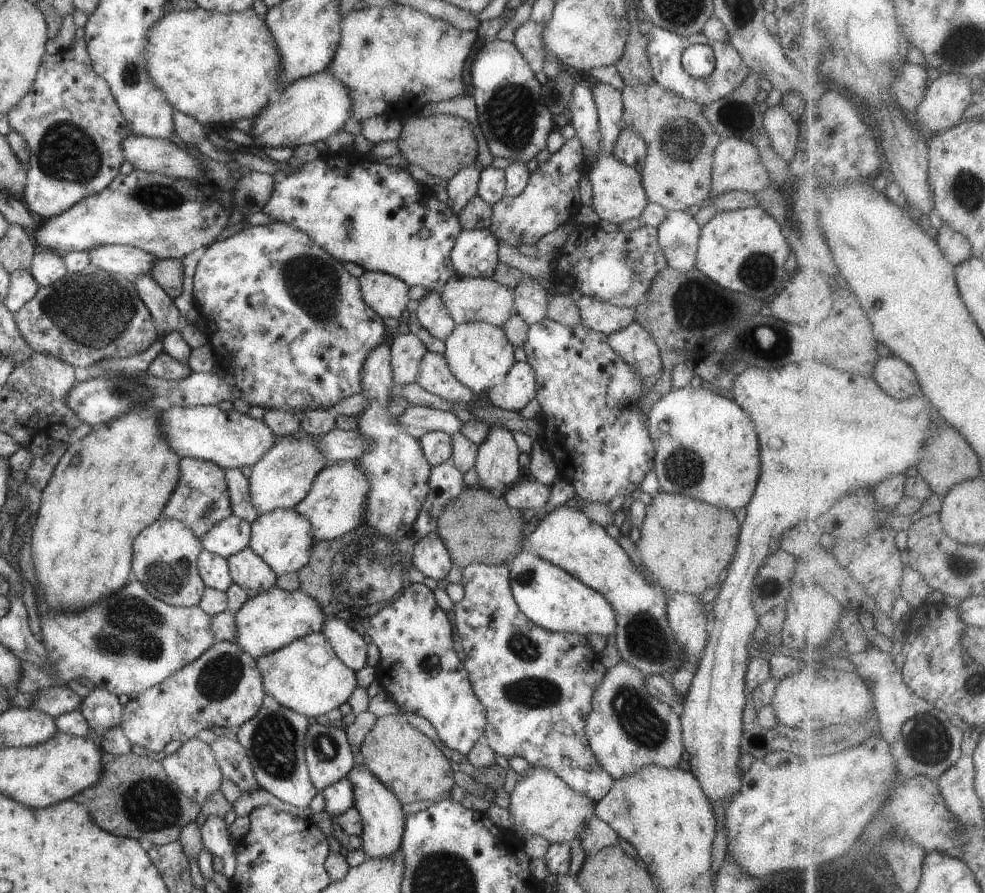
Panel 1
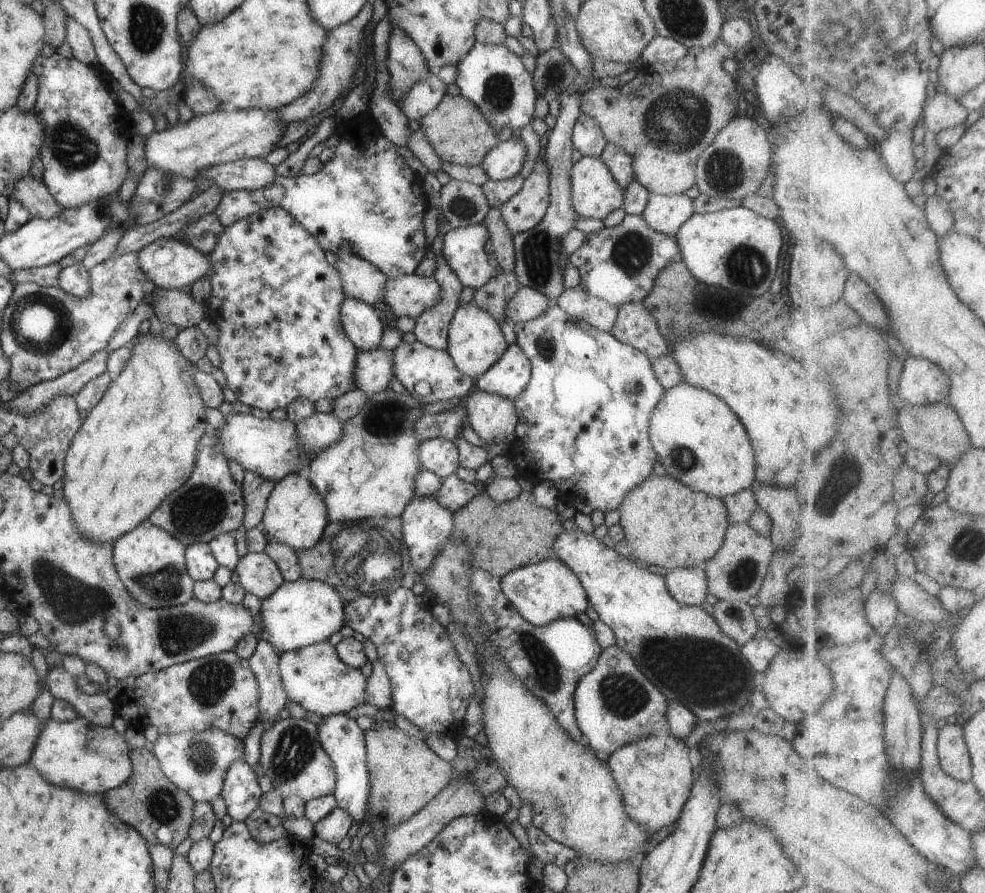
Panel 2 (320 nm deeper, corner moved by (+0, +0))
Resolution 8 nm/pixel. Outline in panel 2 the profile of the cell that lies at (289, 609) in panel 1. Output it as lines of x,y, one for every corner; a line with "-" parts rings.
300,578
295,581
285,581
278,590
274,591
268,598
261,600
260,614
262,621
256,622
256,627
260,634
266,632
266,637
261,639
268,641
277,652
288,652
301,649
322,641
328,641
334,632
345,630
345,600
340,596
340,593
330,586
328,583
320,581
309,581

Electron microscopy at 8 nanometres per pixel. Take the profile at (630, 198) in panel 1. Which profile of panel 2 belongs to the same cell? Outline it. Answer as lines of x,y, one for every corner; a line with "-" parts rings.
583,156
573,164
570,173
572,200
577,216
604,220
610,212
623,206
623,188
616,182
605,162
599,157

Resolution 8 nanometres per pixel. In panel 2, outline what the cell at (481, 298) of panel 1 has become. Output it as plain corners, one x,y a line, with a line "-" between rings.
412,273
395,279
388,279
383,294
384,303
396,318
409,316
417,319
440,298
440,286
436,279

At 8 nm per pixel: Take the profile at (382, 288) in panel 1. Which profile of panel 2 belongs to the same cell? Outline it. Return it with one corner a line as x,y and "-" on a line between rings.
342,245
337,254
334,266
340,273
345,296
363,300
376,310
377,304
384,302
385,284
389,278
377,266
354,254
346,245

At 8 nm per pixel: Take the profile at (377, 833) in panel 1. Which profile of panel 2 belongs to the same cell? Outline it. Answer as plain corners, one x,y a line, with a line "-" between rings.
333,714
322,717
322,722
317,724
317,739
320,746
326,751
331,758
336,771
336,784
333,792
334,798
337,800
337,806
342,810
347,810
356,823
362,825
367,814
369,794
371,791
369,770
367,769
367,750
365,745
365,731
363,731
354,719
353,714

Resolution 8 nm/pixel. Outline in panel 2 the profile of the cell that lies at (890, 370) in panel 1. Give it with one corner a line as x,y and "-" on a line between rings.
910,356
901,380
904,402
925,405
950,402
953,380
943,366

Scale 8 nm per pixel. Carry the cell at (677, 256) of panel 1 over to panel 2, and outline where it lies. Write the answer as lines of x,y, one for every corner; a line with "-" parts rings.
649,193
646,208
643,210
643,216
650,228
658,232
674,235
676,231
692,216
694,213
693,200
687,193
681,195
659,195
656,193

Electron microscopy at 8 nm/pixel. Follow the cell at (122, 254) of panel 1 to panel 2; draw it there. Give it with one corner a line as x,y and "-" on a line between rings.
161,238
142,247
138,253
141,271
153,282
156,288
182,289
204,276
212,275
211,262
204,253
176,238

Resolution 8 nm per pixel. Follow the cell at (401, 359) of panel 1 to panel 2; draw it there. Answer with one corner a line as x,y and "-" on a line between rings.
380,347
371,351
359,351
353,372
354,389
360,389
369,397
390,387
389,382
394,377
391,352

